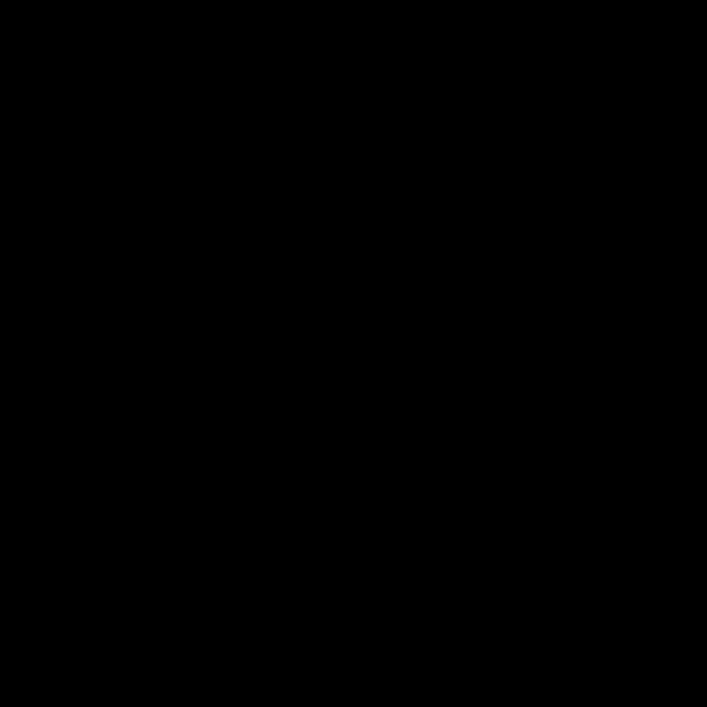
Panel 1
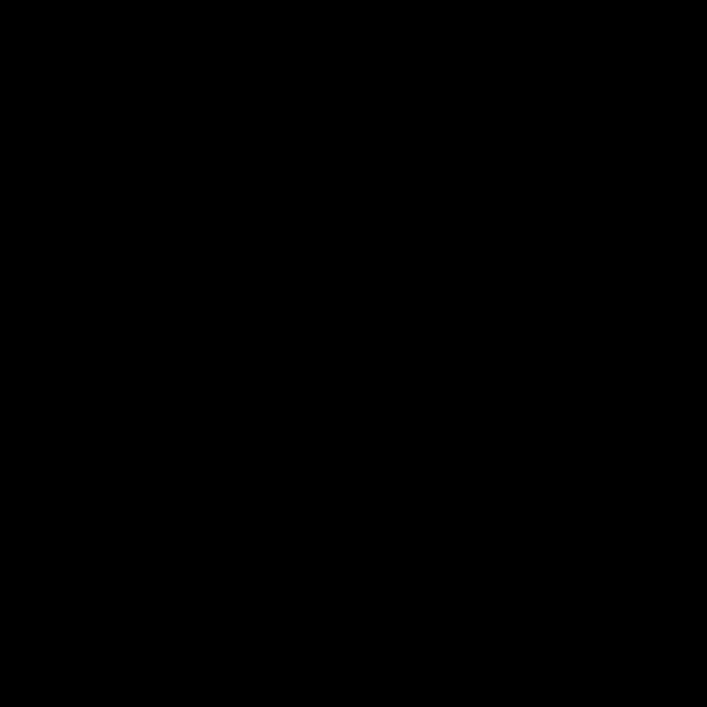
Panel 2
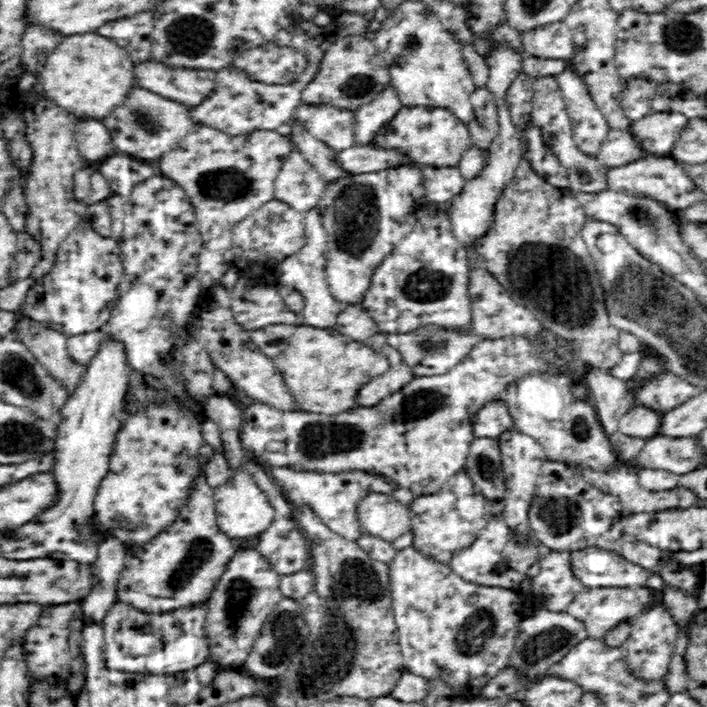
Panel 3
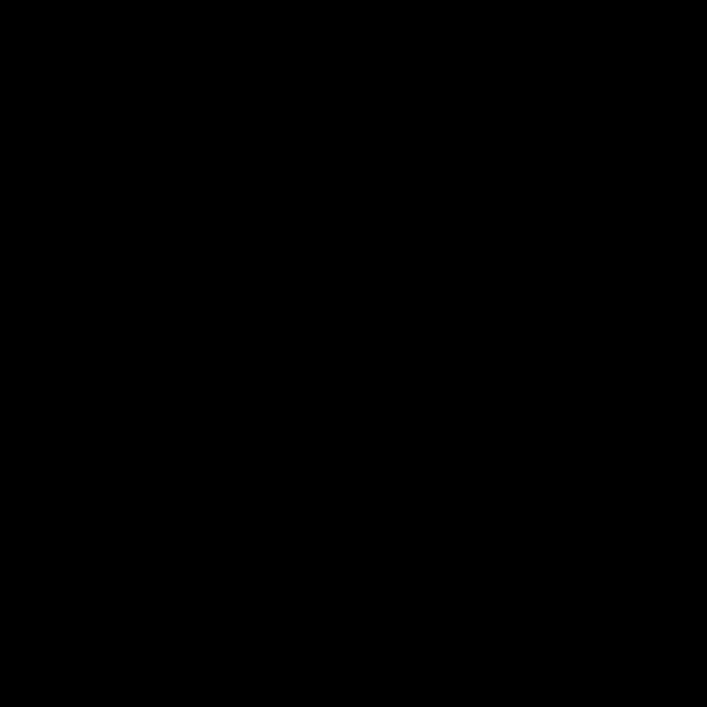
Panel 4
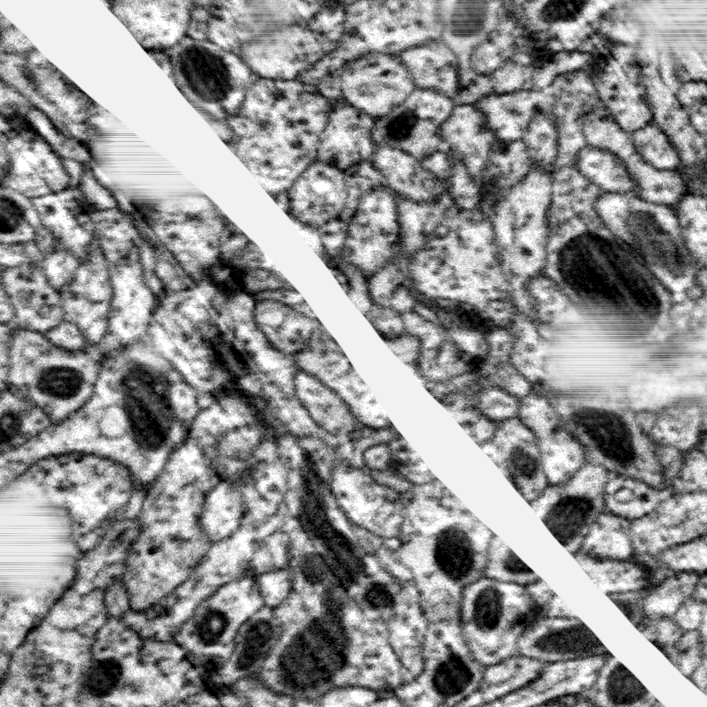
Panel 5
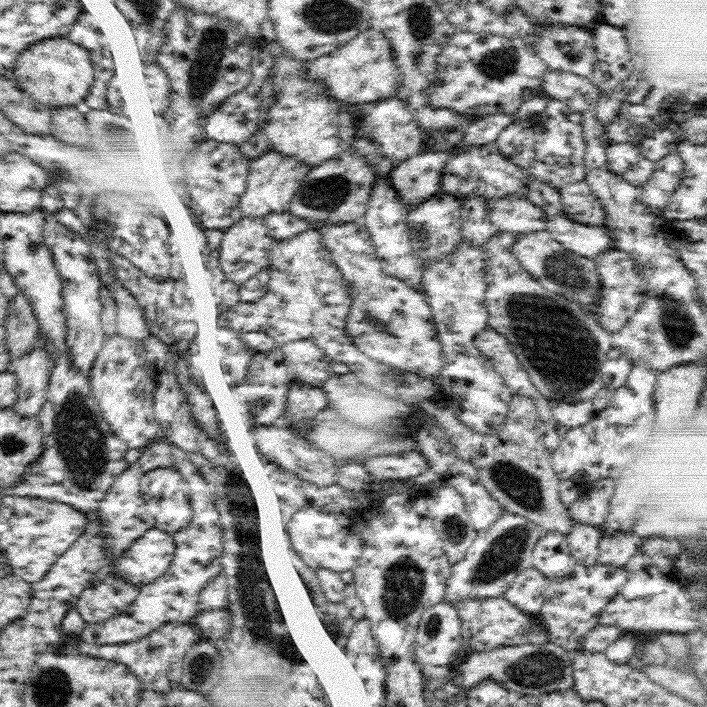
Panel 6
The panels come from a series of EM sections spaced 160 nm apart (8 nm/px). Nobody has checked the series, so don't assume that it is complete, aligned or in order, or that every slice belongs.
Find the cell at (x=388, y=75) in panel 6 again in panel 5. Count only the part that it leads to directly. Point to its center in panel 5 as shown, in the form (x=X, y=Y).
(x=392, y=26)

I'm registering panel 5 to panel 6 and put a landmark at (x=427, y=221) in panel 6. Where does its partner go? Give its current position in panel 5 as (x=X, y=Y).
(x=494, y=168)

